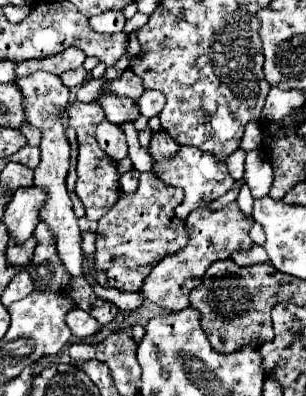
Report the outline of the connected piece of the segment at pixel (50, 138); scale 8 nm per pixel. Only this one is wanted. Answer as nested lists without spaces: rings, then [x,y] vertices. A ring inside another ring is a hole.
[[[44,70],[34,72],[32,76],[18,78],[16,86],[20,88],[24,96],[24,116],[26,120],[36,126],[42,132],[42,160],[38,168],[34,170],[34,188],[44,188],[46,200],[40,208],[40,220],[50,226],[50,232],[56,238],[56,250],[58,256],[66,268],[66,272],[72,278],[82,276],[82,238],[80,238],[80,228],[78,228],[78,218],[72,212],[72,202],[66,190],[66,172],[68,172],[68,158],[70,158],[70,144],[64,134],[64,110],[68,108],[68,94],[70,90],[62,84],[62,80],[56,74],[48,74]]]

